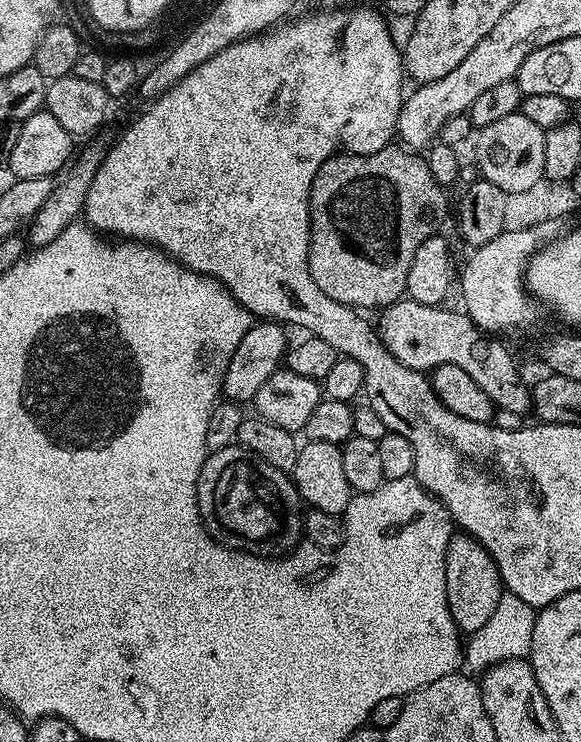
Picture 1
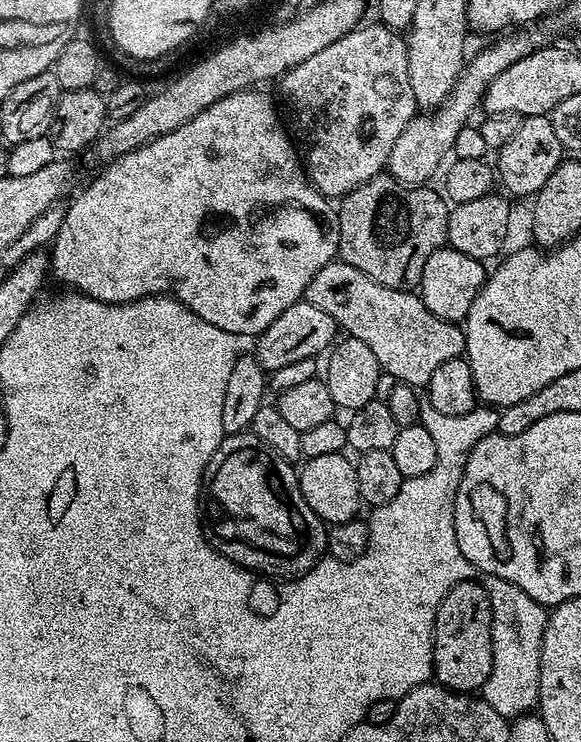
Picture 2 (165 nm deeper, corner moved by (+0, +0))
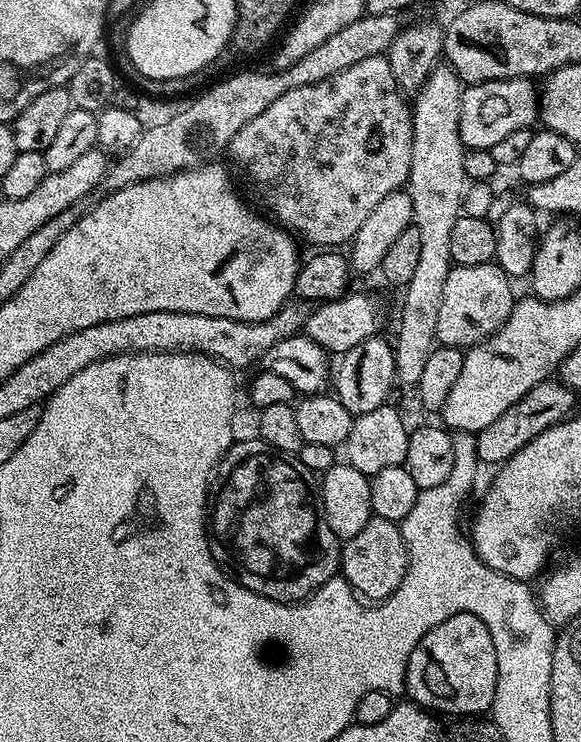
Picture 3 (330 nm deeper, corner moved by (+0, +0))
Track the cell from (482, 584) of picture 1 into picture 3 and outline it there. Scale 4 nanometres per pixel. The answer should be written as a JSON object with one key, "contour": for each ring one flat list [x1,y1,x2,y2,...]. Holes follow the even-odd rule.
{"contour":[[453,611,410,654,406,692,411,703,448,718,476,718,492,711,498,658,486,622,472,612]]}

